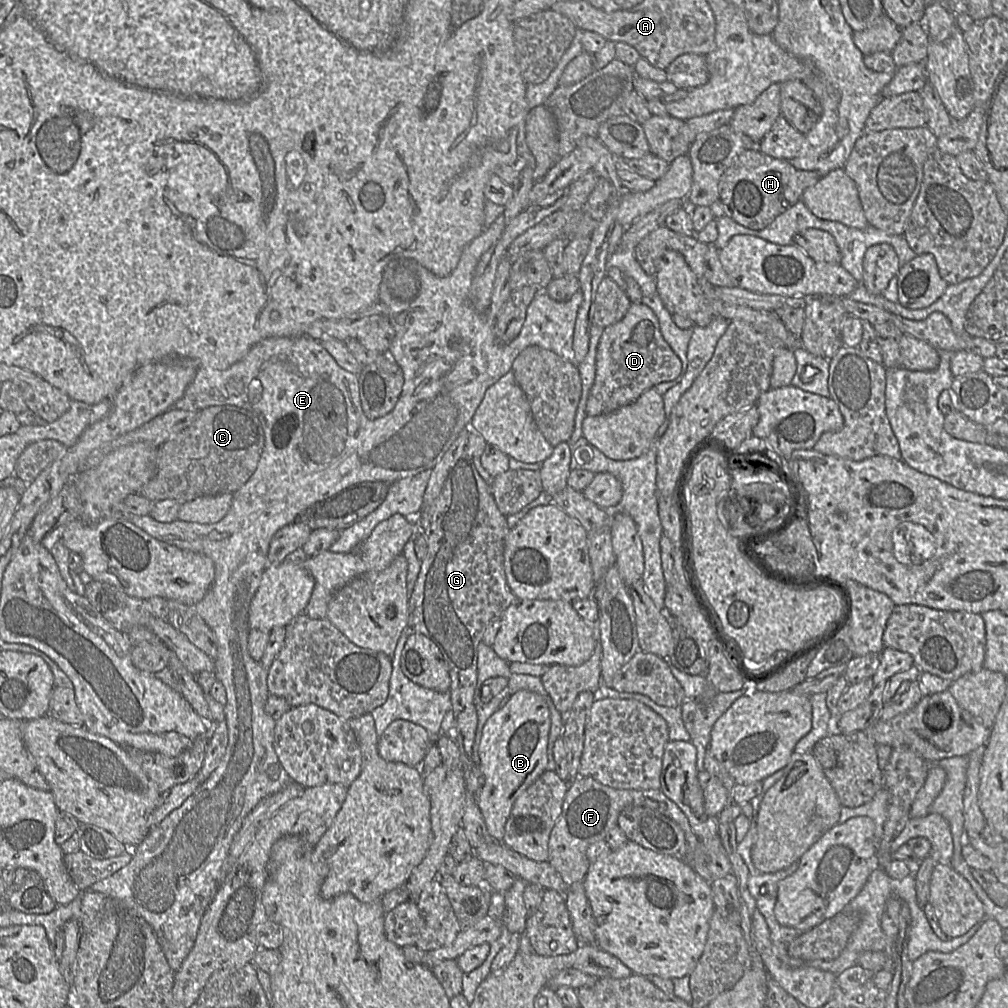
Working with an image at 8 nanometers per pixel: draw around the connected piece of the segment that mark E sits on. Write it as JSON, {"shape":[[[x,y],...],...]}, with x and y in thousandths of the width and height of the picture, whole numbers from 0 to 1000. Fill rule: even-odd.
{"shape":[[[497,213],[487,224],[482,226],[476,232],[476,234],[468,238],[460,246],[453,265],[443,275],[435,275],[431,273],[412,258],[395,258],[391,260],[390,267],[387,266],[381,270],[376,286],[376,300],[378,303],[383,305],[382,314],[386,316],[391,326],[391,336],[386,347],[387,352],[389,356],[397,363],[401,372],[401,381],[396,397],[390,408],[381,414],[375,415],[373,417],[366,417],[362,413],[358,404],[355,373],[339,366],[315,338],[303,332],[297,332],[293,334],[268,334],[261,336],[253,343],[251,343],[240,357],[229,362],[223,367],[197,365],[194,374],[184,387],[182,394],[174,400],[172,404],[173,406],[189,409],[197,409],[210,403],[231,402],[243,405],[245,407],[249,407],[258,415],[263,429],[263,442],[254,466],[246,475],[246,477],[231,489],[229,503],[225,510],[218,517],[211,520],[198,520],[181,516],[158,518],[153,516],[148,511],[138,512],[132,510],[123,510],[123,513],[128,518],[143,526],[146,530],[153,533],[154,535],[166,540],[173,541],[179,545],[202,550],[210,555],[213,562],[212,577],[203,591],[197,597],[191,600],[191,603],[208,622],[215,635],[216,648],[212,657],[217,657],[219,662],[223,662],[224,665],[232,665],[232,663],[236,663],[236,660],[238,660],[237,655],[240,654],[239,650],[242,648],[242,637],[245,636],[245,627],[247,625],[248,598],[258,580],[262,566],[267,562],[267,541],[271,532],[277,525],[292,519],[296,511],[310,500],[327,493],[348,482],[366,478],[381,478],[389,480],[402,474],[411,473],[421,467],[428,467],[439,454],[441,449],[454,435],[455,431],[461,425],[465,425],[465,420],[467,419],[470,410],[479,397],[483,386],[507,368],[510,357],[523,344],[535,343],[550,349],[561,358],[566,359],[567,361],[571,360],[570,349],[568,346],[568,335],[572,310],[577,300],[577,291],[575,289],[572,289],[566,295],[566,297],[560,300],[548,297],[542,289],[536,289],[533,291],[523,306],[522,315],[515,332],[508,339],[502,342],[495,340],[492,336],[490,331],[490,323],[488,320],[486,320],[484,313],[476,312],[467,303],[465,299],[465,290],[474,260],[476,259],[477,254],[497,236],[501,225],[502,220],[500,214]],[[235,378],[242,380],[242,388],[240,391],[233,389],[232,387],[232,380]]]}

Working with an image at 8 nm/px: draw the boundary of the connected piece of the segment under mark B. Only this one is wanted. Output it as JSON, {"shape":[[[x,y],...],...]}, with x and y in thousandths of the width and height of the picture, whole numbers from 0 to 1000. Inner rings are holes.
{"shape":[[[521,685],[509,688],[484,712],[479,721],[473,739],[472,755],[481,771],[481,778],[472,789],[471,796],[480,811],[486,829],[494,835],[499,832],[501,817],[512,792],[543,763],[546,723],[547,709],[542,695],[537,689]]]}

